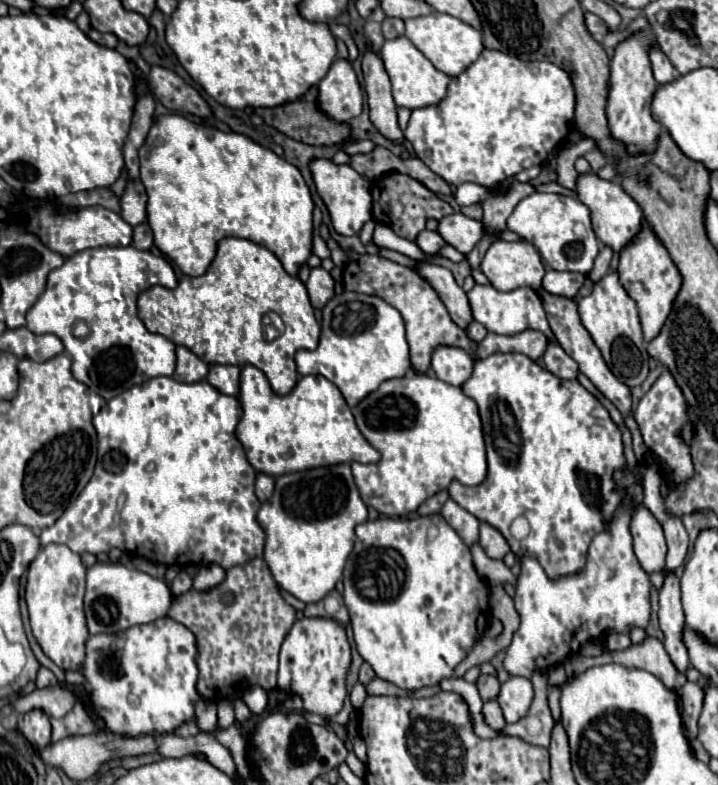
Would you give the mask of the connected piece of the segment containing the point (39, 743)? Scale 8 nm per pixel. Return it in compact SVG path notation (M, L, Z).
M31 710L23 714L19 728L25 740L37 750L43 750L51 742L51 724L49 716L43 710Z

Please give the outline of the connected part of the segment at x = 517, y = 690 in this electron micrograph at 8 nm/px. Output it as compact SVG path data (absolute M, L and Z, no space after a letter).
M511 676L501 686L501 692L497 696L505 722L509 722L509 724L521 720L527 714L531 700L533 700L533 686L531 686L529 678L521 678L521 676Z

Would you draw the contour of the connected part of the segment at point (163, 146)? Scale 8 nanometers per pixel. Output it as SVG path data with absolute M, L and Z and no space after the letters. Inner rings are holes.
M165 114L151 126L145 144L139 150L141 182L147 190L147 222L155 246L173 260L187 276L205 274L215 258L217 242L223 236L237 236L271 250L283 268L297 276L299 266L311 256L313 236L313 200L301 172L279 158L273 150L263 148L253 138L239 132L221 132L217 128L195 124L179 114Z

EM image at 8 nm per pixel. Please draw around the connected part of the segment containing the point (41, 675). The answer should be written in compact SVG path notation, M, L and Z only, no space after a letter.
M41 666L41 668L39 668L39 672L37 672L37 680L35 680L35 684L37 684L37 688L57 686L57 678L55 678L55 674L53 674L49 668Z

